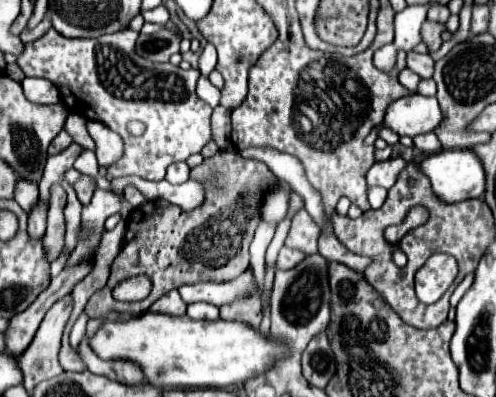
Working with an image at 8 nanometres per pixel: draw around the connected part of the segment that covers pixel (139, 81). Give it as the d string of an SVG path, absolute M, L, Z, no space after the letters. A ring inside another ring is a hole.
M50 28L42 38L26 44L26 52L22 52L22 56L18 58L18 66L24 70L26 76L48 78L52 84L56 84L62 102L72 112L88 120L98 120L122 136L124 156L120 162L108 168L108 174L112 178L134 174L144 180L160 182L164 180L164 172L172 162L182 162L188 160L188 156L192 154L200 154L202 148L212 140L212 128L210 128L212 108L206 102L202 102L194 92L196 82L200 78L198 72L196 70L184 72L182 68L172 64L150 64L148 60L142 60L134 52L134 30L130 28L122 32L104 34L98 38L82 38L82 40L64 38L54 28ZM130 122L142 122L146 128L144 134L132 136L128 132Z

